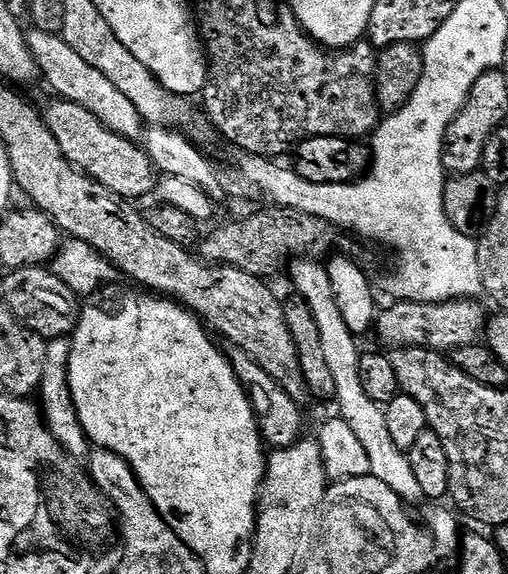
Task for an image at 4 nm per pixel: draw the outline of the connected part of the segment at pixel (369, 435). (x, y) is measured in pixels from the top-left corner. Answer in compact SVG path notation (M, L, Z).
M300 257L291 264L292 283L295 294L301 295L310 305L310 313L314 313L314 321L318 324L318 334L322 340L322 350L326 356L326 362L331 375L334 376L334 389L336 397L335 406L340 406L339 418L354 429L358 441L366 448L366 455L370 457L370 469L372 475L378 477L378 481L390 485L394 493L409 505L415 505L424 499L422 488L418 486L418 480L414 474L414 468L410 466L408 452L398 449L394 445L394 437L390 437L390 428L386 425L386 413L381 404L370 401L366 389L362 389L362 369L360 368L360 357L362 347L359 347L357 336L350 333L346 326L346 320L342 313L338 313L338 301L334 297L334 288L330 285L327 266L311 263L311 258Z

